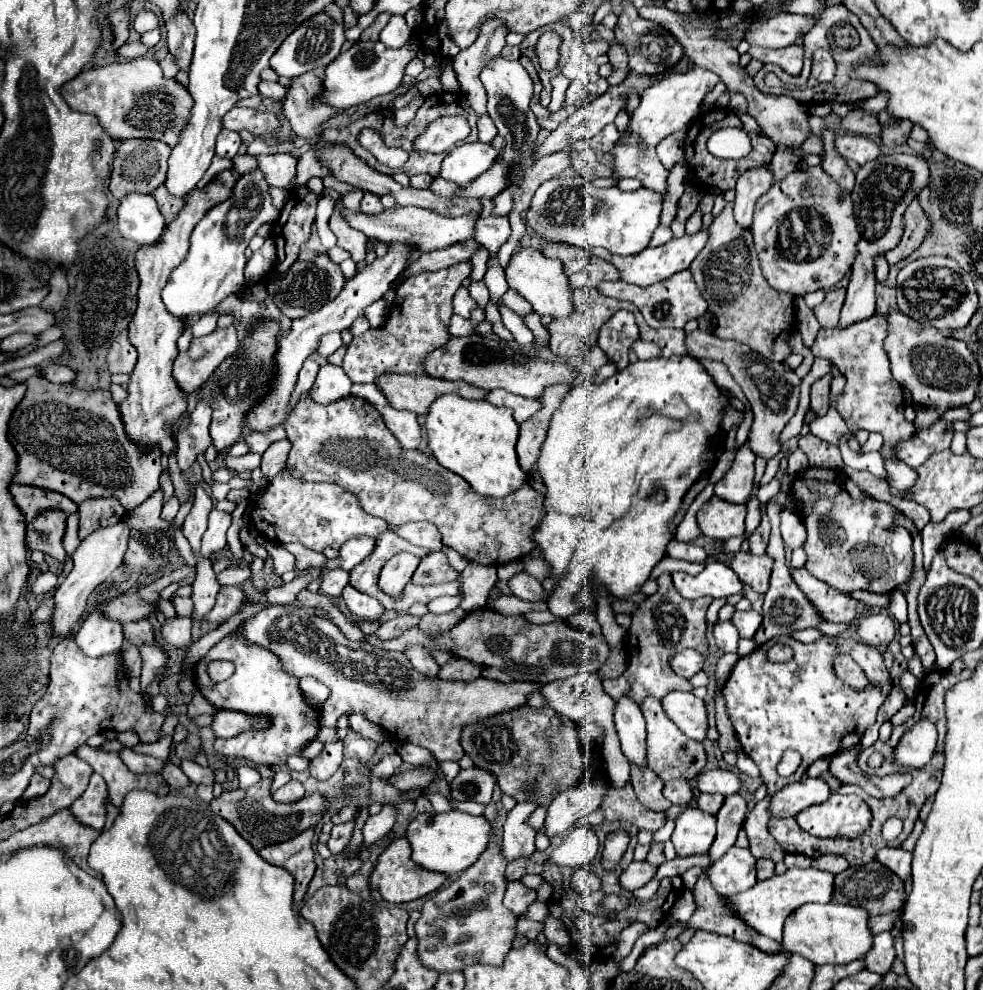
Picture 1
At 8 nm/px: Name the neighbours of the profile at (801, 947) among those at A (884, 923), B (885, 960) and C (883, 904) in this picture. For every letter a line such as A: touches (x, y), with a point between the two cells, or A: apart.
A: touches (869, 927)
B: touches (869, 949)
C: touches (854, 904)

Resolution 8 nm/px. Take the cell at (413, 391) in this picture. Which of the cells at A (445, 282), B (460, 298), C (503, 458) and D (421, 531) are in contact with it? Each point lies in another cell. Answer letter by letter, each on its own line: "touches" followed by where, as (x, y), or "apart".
A: touches (400, 373)
B: apart
C: touches (455, 394)
D: apart

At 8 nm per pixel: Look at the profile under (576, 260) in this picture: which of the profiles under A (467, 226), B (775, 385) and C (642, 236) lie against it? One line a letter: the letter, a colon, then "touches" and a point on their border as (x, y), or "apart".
A: apart
B: apart
C: touches (568, 244)

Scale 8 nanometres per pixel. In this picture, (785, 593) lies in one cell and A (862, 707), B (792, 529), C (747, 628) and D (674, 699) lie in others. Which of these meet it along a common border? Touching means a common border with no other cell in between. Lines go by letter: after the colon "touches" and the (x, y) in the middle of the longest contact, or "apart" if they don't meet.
A: touches (772, 638)
B: touches (780, 527)
C: touches (760, 624)
D: apart

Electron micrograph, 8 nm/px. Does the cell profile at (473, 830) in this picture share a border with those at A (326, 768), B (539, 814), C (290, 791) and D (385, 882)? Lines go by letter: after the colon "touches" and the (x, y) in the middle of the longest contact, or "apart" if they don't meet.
A: apart
B: apart
C: apart
D: touches (419, 864)

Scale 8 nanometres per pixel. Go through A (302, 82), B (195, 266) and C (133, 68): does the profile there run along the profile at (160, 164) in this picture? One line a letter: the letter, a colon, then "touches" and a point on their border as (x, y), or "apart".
A: apart
B: apart
C: touches (149, 138)

